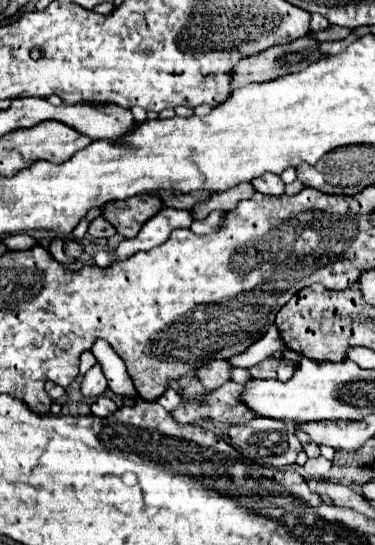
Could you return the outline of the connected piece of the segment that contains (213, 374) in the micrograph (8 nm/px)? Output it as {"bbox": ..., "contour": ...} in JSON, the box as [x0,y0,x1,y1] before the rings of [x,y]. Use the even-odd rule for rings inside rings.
{"bbox":[197,359,233,389],"contour":[[[215,359],[211,363],[201,365],[201,369],[197,369],[197,377],[207,389],[219,389],[223,383],[231,379],[229,377],[231,371],[233,371],[233,365],[227,359]]]}

